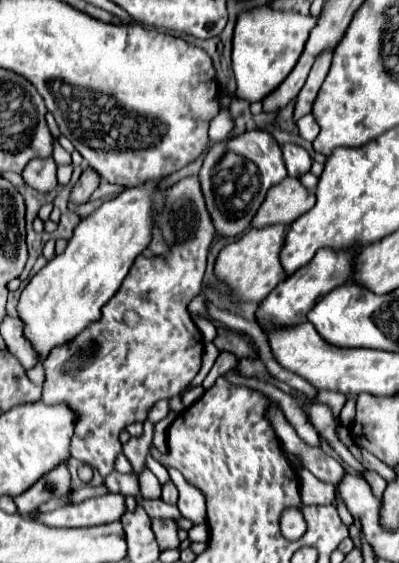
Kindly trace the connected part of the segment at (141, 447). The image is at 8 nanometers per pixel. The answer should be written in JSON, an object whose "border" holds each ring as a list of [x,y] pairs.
{"border":[[[146,421],[144,423],[144,433],[140,437],[130,437],[130,441],[122,447],[124,455],[128,457],[128,461],[132,461],[134,473],[140,473],[140,469],[144,467],[144,461],[146,461],[146,455],[148,455],[148,447],[152,443],[152,429],[154,429],[154,423]]]}

